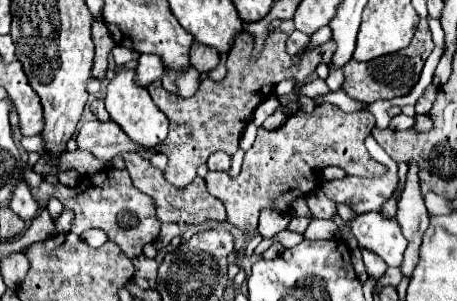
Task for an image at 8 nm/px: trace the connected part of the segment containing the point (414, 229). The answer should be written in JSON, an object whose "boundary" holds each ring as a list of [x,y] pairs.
{"boundary":[[[410,163],[406,189],[404,189],[402,199],[398,203],[396,221],[402,225],[402,233],[408,239],[408,249],[404,253],[404,263],[402,263],[400,271],[402,271],[404,279],[410,279],[412,271],[418,263],[418,249],[422,243],[422,235],[430,223],[430,215],[426,211],[424,199],[418,189],[418,167],[414,163]]]}

